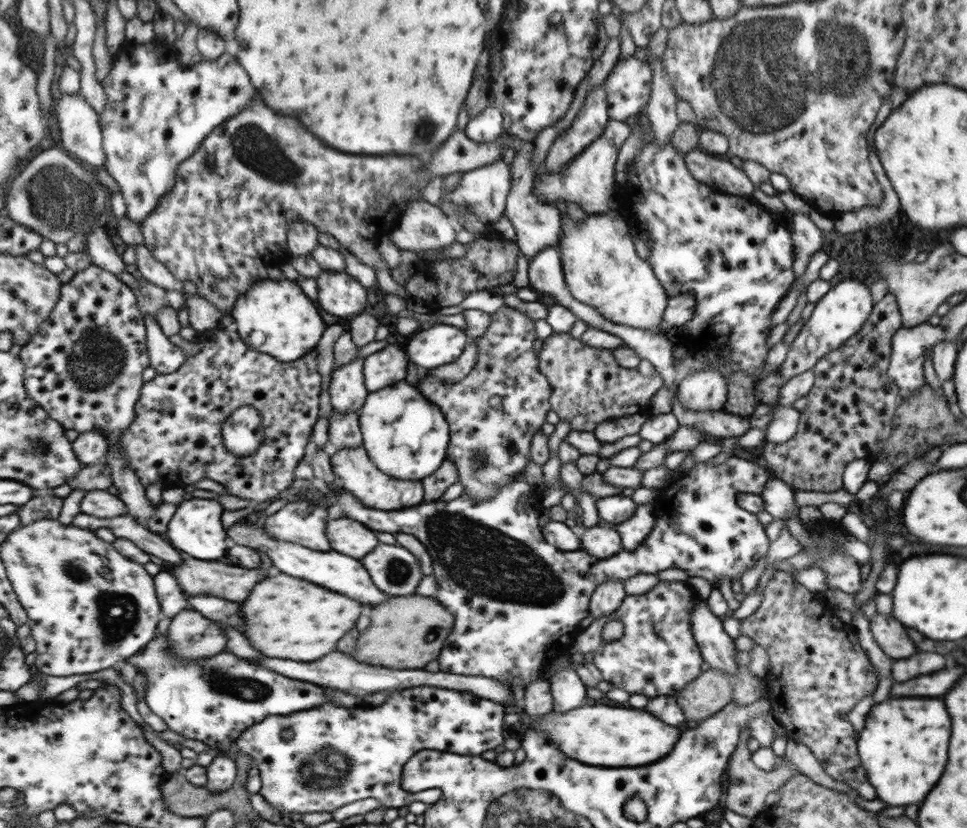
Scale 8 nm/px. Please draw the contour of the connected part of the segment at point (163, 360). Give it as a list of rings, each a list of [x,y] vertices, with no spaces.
[[[148,317],[147,329],[152,366],[158,374],[172,374],[186,362],[187,351],[176,346],[156,317]]]

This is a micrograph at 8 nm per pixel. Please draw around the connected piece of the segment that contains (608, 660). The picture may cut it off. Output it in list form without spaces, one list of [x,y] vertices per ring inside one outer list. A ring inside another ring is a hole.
[[[684,581],[659,582],[645,594],[627,595],[615,611],[610,612],[608,616],[594,619],[590,626],[581,631],[580,636],[576,638],[573,653],[592,653],[593,664],[602,673],[603,680],[612,683],[614,688],[622,688],[630,694],[645,694],[650,699],[660,695],[676,696],[700,674],[700,666],[704,664],[703,652],[698,648],[692,628],[693,608],[699,599],[701,598]],[[610,620],[620,620],[624,624],[624,636],[611,641],[602,638],[603,625]]]

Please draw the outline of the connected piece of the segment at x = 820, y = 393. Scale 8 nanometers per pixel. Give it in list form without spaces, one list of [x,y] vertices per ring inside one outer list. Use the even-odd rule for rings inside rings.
[[[890,293],[879,300],[876,303],[875,310],[872,310],[872,317],[868,318],[866,324],[860,332],[856,333],[854,337],[851,337],[841,348],[828,353],[827,356],[818,362],[814,368],[815,381],[812,388],[805,394],[808,399],[808,403],[804,410],[800,411],[801,417],[799,420],[799,425],[797,429],[797,434],[795,434],[788,442],[784,444],[774,444],[764,442],[762,447],[762,454],[765,460],[767,460],[767,469],[772,475],[776,475],[781,478],[792,490],[810,490],[810,491],[820,491],[828,492],[843,488],[843,472],[845,471],[846,465],[856,459],[868,459],[872,460],[876,454],[878,454],[882,449],[884,444],[891,436],[892,429],[894,428],[894,416],[898,412],[899,406],[902,404],[902,394],[899,386],[896,386],[895,382],[892,382],[890,377],[890,362],[891,362],[891,349],[893,347],[893,337],[897,333],[897,330],[902,326],[903,316],[902,311],[900,311],[899,303],[897,298]]]

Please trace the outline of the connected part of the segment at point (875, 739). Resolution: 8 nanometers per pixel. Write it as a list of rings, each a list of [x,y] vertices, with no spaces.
[[[898,698],[872,705],[861,730],[859,753],[867,777],[888,807],[922,802],[940,780],[948,760],[950,716],[942,700]]]

